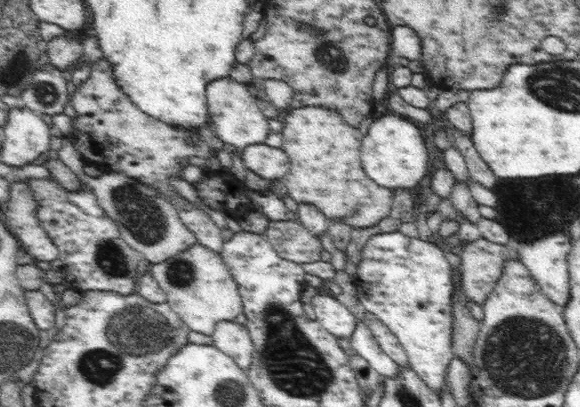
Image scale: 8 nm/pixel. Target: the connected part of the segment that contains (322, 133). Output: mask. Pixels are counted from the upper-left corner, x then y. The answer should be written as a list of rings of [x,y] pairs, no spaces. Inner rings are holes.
[[[301,107],[286,109],[281,113],[284,123],[282,149],[289,156],[290,170],[283,177],[289,196],[298,205],[313,205],[329,220],[343,220],[353,228],[368,228],[377,225],[390,215],[394,203],[394,191],[375,183],[365,173],[360,160],[363,133],[348,125],[335,108]]]

